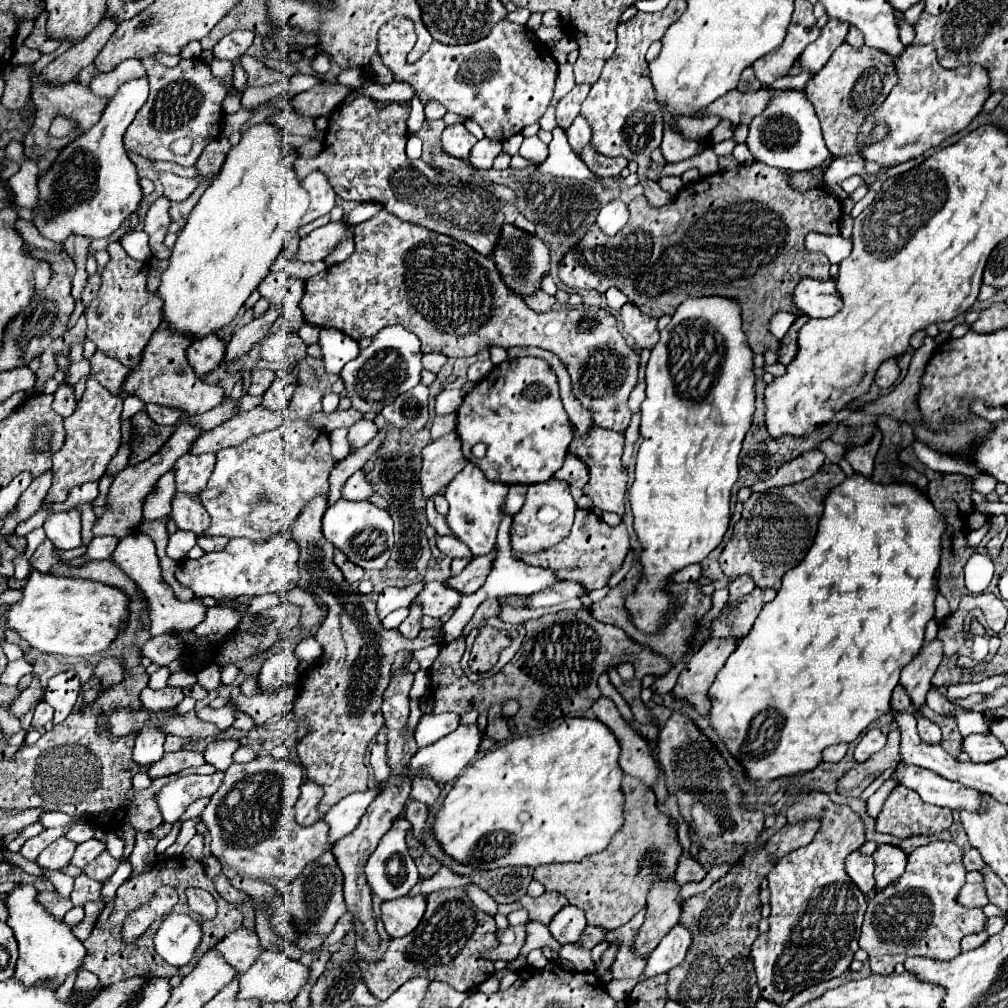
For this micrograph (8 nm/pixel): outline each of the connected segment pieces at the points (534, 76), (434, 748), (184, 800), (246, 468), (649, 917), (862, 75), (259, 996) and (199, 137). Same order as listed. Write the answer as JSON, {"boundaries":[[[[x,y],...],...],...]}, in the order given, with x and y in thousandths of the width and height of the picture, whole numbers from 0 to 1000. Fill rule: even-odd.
{"boundaries":[[[[392,17],[376,29],[374,53],[378,61],[390,70],[392,80],[406,82],[416,94],[420,104],[426,100],[434,100],[441,104],[443,110],[447,112],[471,118],[473,124],[481,130],[481,136],[489,140],[501,140],[507,134],[517,132],[523,124],[533,122],[541,112],[545,100],[549,98],[549,86],[553,78],[553,61],[547,57],[545,47],[537,43],[529,35],[529,31],[525,31],[519,25],[499,19],[495,25],[491,25],[491,29],[487,29],[487,33],[481,39],[463,43],[463,45],[438,45],[432,41],[430,47],[414,63],[406,64],[403,56],[410,49],[413,40],[411,25],[402,17]]],[[[473,717],[455,719],[447,729],[416,743],[408,753],[406,763],[410,765],[410,769],[424,765],[432,775],[443,777],[451,773],[455,765],[473,751],[479,731],[481,725],[477,725]]],[[[221,765],[211,769],[186,769],[164,779],[156,787],[158,803],[166,816],[178,814],[182,805],[197,791],[209,791],[221,777]]],[[[297,382],[291,390],[287,406],[283,408],[281,420],[277,424],[273,424],[271,428],[259,430],[257,434],[251,434],[243,438],[241,441],[219,445],[215,449],[215,459],[205,477],[205,485],[197,493],[209,513],[209,521],[207,521],[209,531],[243,533],[251,539],[261,539],[269,535],[273,529],[287,525],[291,517],[297,513],[297,509],[301,507],[301,503],[305,501],[305,497],[309,497],[309,493],[314,493],[316,489],[320,491],[326,489],[324,475],[336,457],[330,455],[326,447],[326,434],[314,428],[311,422],[307,422],[309,412],[318,408],[318,394],[320,390],[316,386]]],[[[668,872],[660,876],[650,876],[644,884],[640,914],[626,936],[626,941],[632,949],[642,951],[654,938],[654,934],[662,928],[662,924],[674,916],[676,898],[672,896],[672,888],[674,878]]],[[[840,43],[832,45],[820,64],[811,74],[807,74],[807,78],[803,78],[799,84],[799,96],[811,110],[818,144],[826,156],[852,152],[852,126],[868,108],[872,108],[888,84],[890,70],[878,53],[864,47],[846,51],[846,47]]],[[[263,941],[257,947],[257,951],[243,965],[235,965],[235,971],[237,971],[237,989],[239,991],[255,991],[259,995],[265,995],[265,993],[291,995],[293,989],[297,987],[297,983],[307,973],[307,959],[303,959],[299,953],[285,949],[281,943]]],[[[142,59],[142,64],[146,68],[150,92],[146,102],[136,110],[132,122],[126,126],[122,142],[124,148],[130,152],[136,152],[148,160],[172,160],[184,166],[193,164],[197,160],[199,148],[203,148],[205,142],[209,142],[219,132],[221,122],[221,98],[225,94],[225,86],[219,78],[215,78],[207,64],[201,59],[188,59],[180,61],[176,66],[168,68],[154,59]],[[178,136],[191,138],[191,148],[188,154],[178,156],[172,154],[168,146],[170,140]]]]}

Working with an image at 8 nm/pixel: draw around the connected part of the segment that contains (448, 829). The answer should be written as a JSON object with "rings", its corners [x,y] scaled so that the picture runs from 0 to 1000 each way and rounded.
{"rings":[[[563,713],[559,715],[555,721],[537,727],[537,729],[529,729],[529,731],[515,731],[509,733],[501,739],[497,739],[495,743],[479,749],[477,753],[473,753],[469,759],[465,759],[457,771],[453,771],[453,775],[449,777],[447,785],[443,787],[441,795],[438,797],[438,803],[432,807],[432,816],[430,816],[430,830],[436,836],[436,840],[439,842],[439,846],[443,846],[449,854],[465,858],[469,862],[495,862],[495,860],[533,860],[533,858],[543,858],[543,856],[559,856],[559,854],[576,854],[578,850],[586,848],[586,846],[594,846],[598,844],[606,830],[614,824],[614,820],[618,818],[618,787],[614,783],[616,779],[616,771],[618,765],[614,761],[614,737],[610,733],[610,729],[592,713]]]}

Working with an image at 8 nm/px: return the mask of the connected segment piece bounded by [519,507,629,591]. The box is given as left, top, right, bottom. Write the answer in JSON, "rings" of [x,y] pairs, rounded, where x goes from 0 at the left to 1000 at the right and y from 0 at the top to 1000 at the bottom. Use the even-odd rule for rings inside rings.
{"rings":[[[574,503],[570,507],[570,519],[563,535],[559,535],[557,539],[543,547],[519,551],[515,555],[523,561],[543,563],[555,568],[557,576],[574,576],[582,586],[588,586],[602,580],[604,572],[618,561],[622,549],[624,549],[624,529],[618,519],[614,523],[604,523],[596,515],[592,515],[586,505]]]}

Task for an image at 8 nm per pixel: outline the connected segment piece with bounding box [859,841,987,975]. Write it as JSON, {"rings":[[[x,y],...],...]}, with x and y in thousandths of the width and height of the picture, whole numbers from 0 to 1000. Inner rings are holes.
{"rings":[[[928,834],[922,838],[916,838],[908,842],[902,848],[898,866],[894,868],[892,876],[882,878],[874,886],[866,888],[858,906],[858,916],[856,924],[852,930],[852,939],[862,945],[864,953],[864,963],[870,967],[882,967],[888,963],[890,955],[896,955],[900,949],[922,949],[928,953],[943,953],[953,945],[953,932],[977,924],[979,910],[975,908],[973,902],[959,902],[949,896],[949,886],[957,878],[957,860],[953,854],[953,842],[947,836],[938,836],[938,834]],[[892,880],[896,882],[896,892],[892,892]],[[918,890],[922,890],[922,912],[920,912],[920,922],[918,922]]]}

